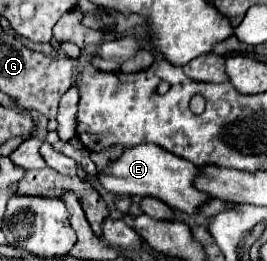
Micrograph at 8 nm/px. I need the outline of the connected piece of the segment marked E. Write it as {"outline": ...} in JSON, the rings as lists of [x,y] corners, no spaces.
{"outline":[[[140,144],[140,146],[126,148],[116,160],[110,160],[104,166],[104,170],[96,174],[96,178],[102,184],[102,188],[112,194],[154,196],[166,202],[170,208],[182,212],[196,212],[196,208],[208,200],[208,196],[204,192],[198,192],[192,184],[196,178],[196,166],[184,158],[170,154],[168,150],[162,150],[156,144]]]}

